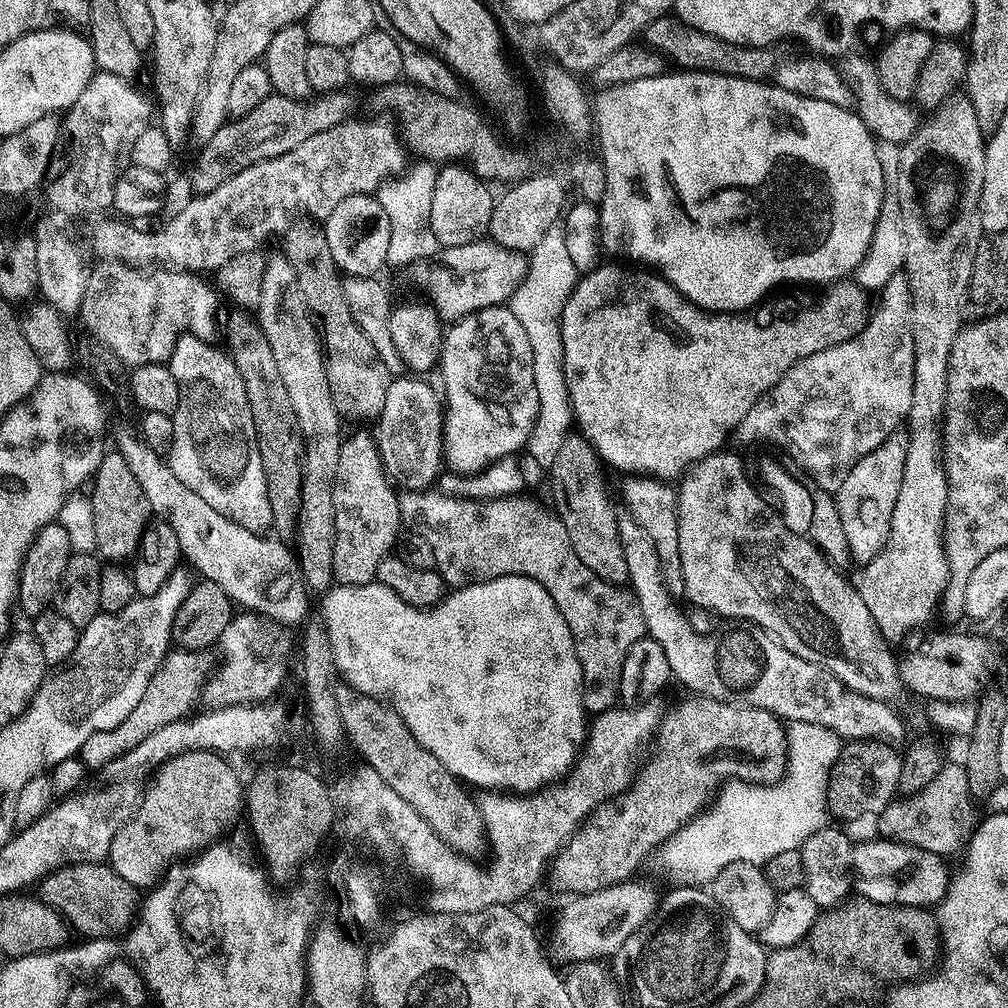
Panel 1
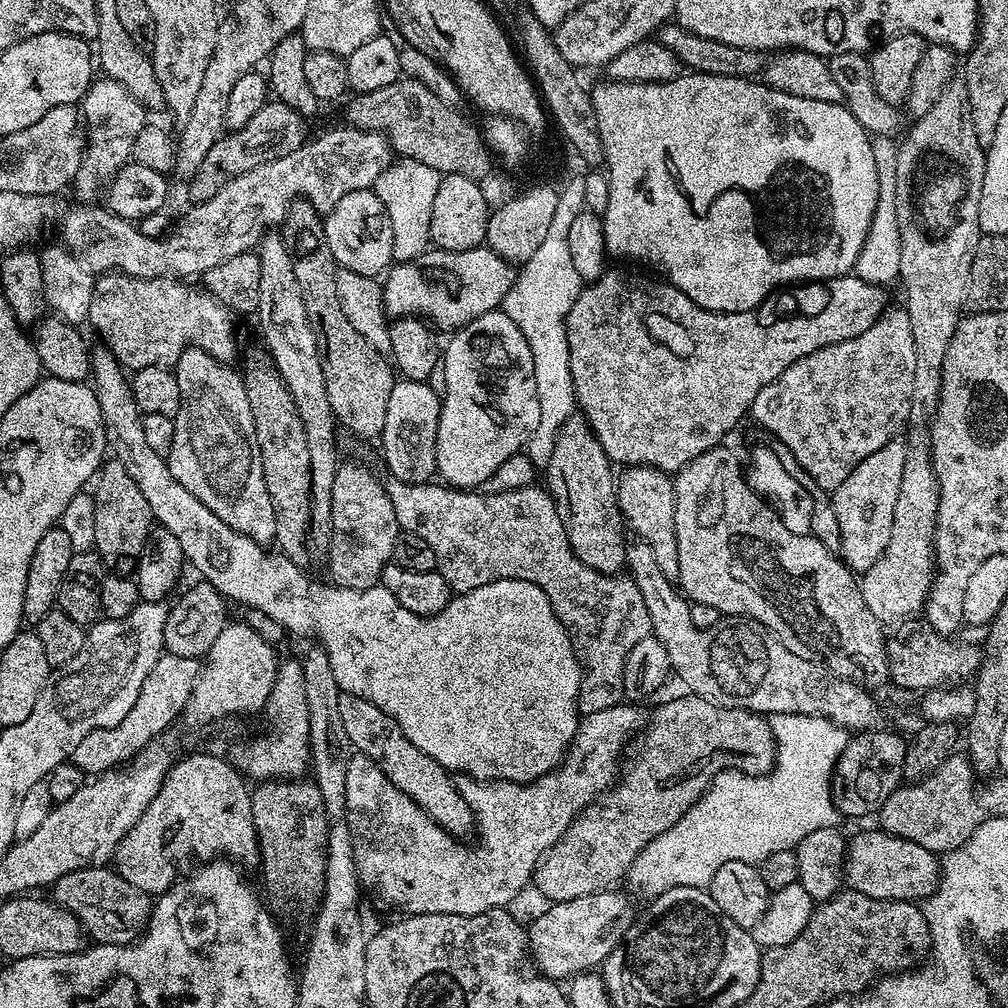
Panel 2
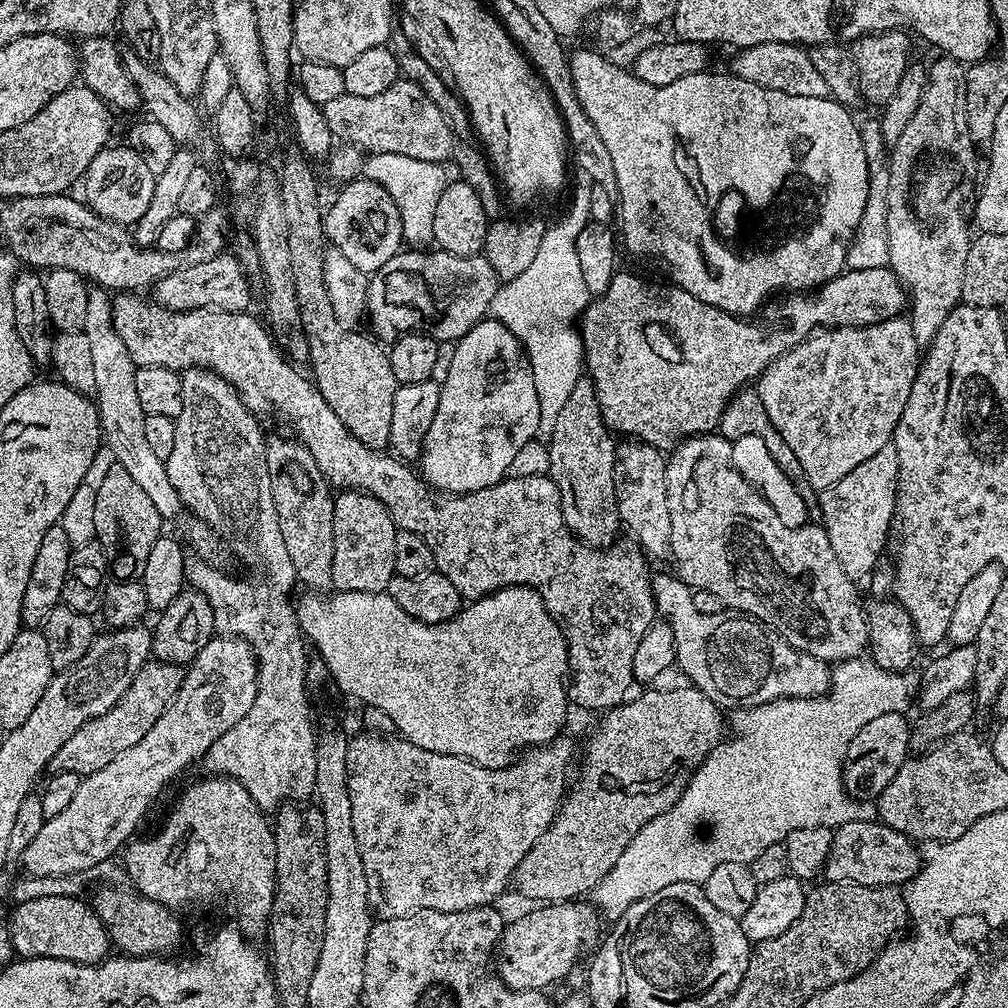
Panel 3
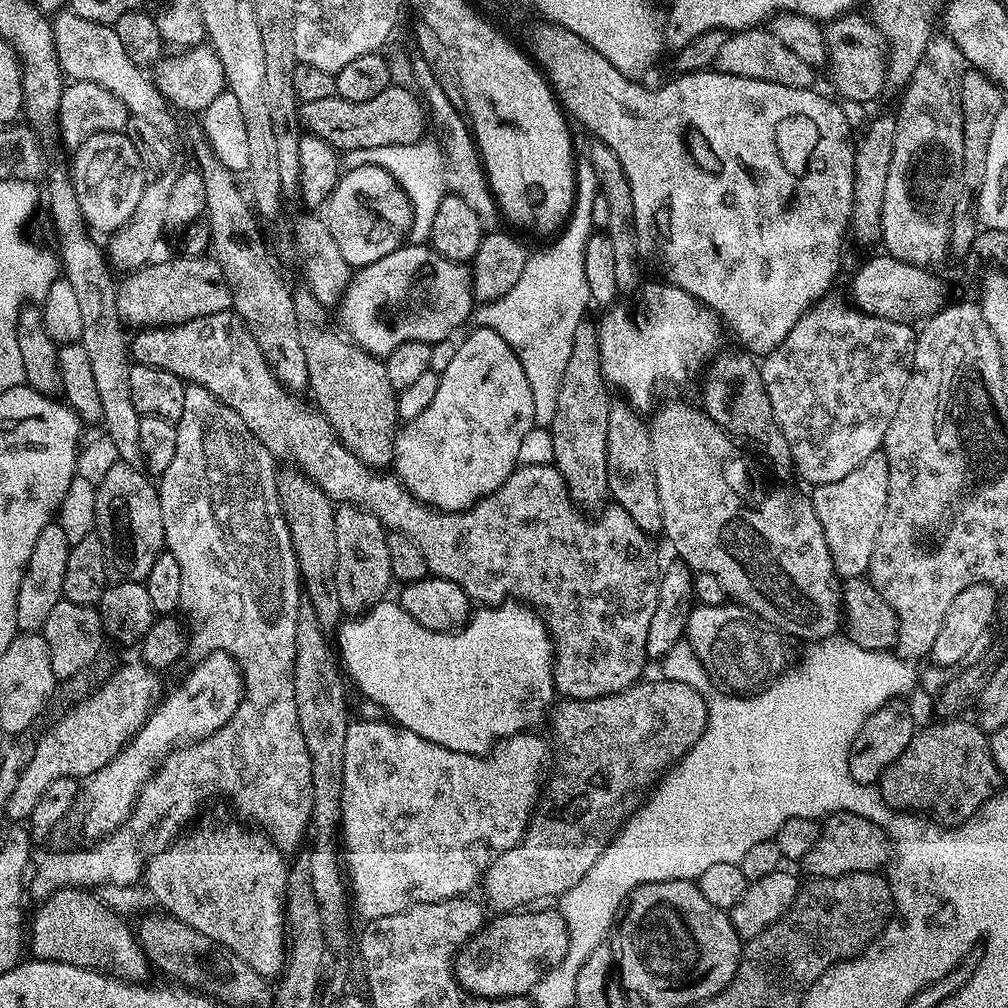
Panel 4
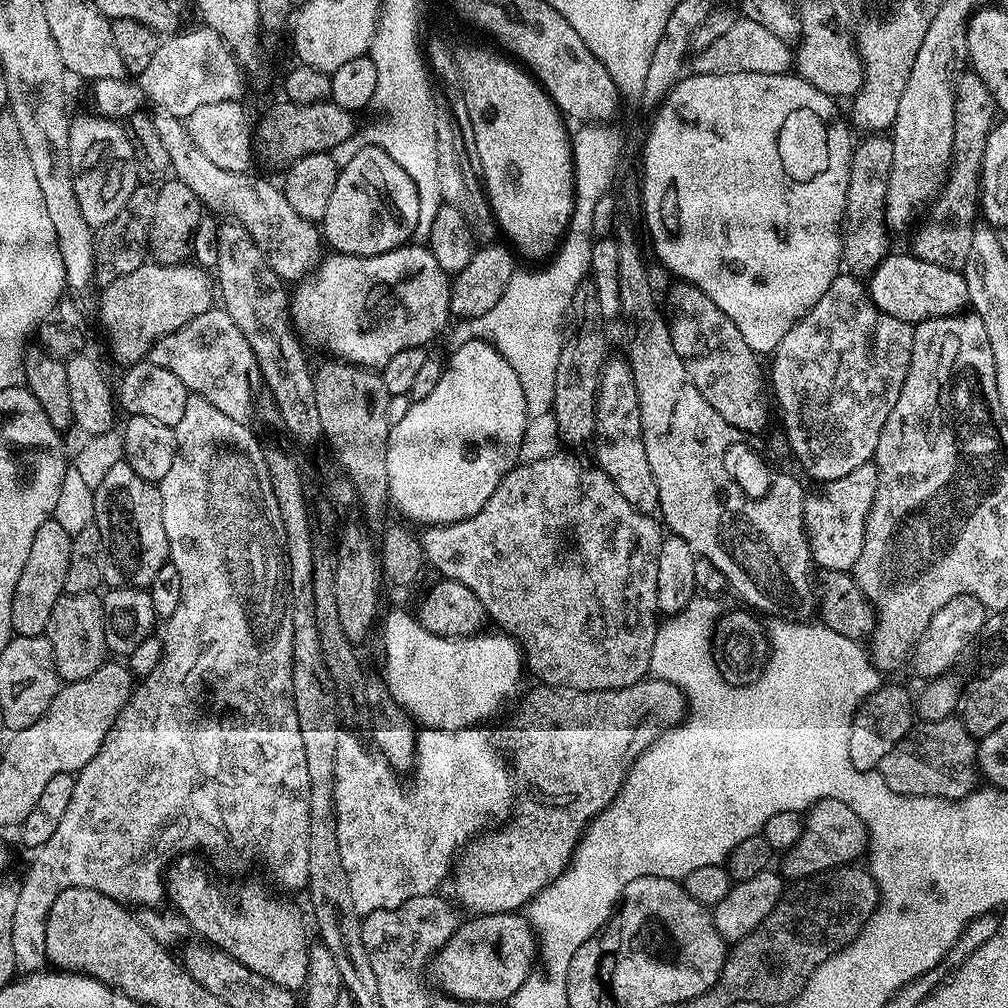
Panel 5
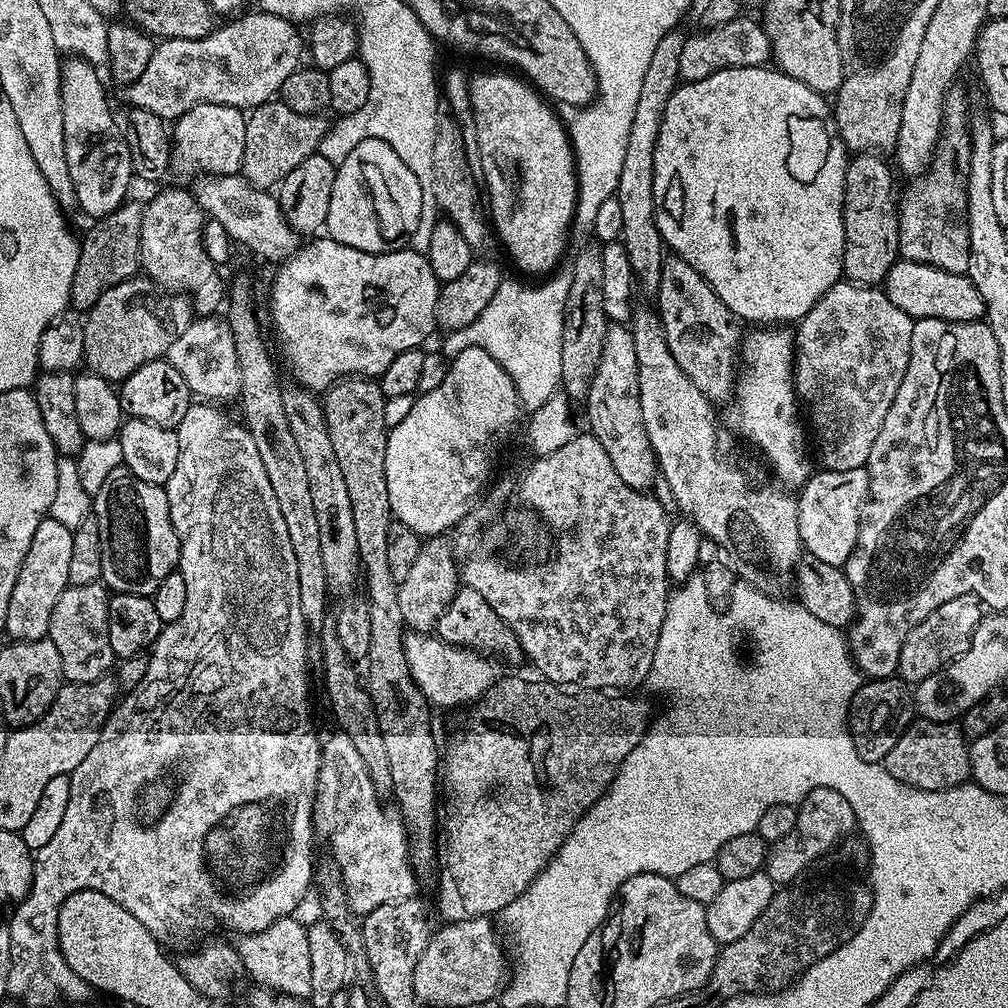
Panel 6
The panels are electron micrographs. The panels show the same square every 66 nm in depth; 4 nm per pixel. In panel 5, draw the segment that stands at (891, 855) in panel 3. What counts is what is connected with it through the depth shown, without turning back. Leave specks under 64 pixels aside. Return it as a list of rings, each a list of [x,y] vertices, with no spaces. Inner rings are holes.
[[[838,798],[819,800],[807,809],[804,816],[804,829],[802,838],[794,842],[794,846],[783,853],[784,860],[778,865],[778,871],[785,881],[795,882],[807,876],[819,876],[822,872],[831,872],[834,868],[843,868],[861,859],[860,855],[867,853],[870,848],[868,828]]]

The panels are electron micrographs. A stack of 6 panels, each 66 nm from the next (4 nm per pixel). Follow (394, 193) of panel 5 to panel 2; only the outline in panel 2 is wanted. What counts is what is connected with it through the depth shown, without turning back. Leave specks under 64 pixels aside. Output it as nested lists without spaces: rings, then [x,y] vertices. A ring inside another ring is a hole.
[[[363,188],[346,194],[338,206],[326,213],[323,221],[330,254],[334,254],[340,268],[376,278],[393,263],[394,226],[390,222],[390,214],[386,214],[386,206],[377,198],[375,191]]]

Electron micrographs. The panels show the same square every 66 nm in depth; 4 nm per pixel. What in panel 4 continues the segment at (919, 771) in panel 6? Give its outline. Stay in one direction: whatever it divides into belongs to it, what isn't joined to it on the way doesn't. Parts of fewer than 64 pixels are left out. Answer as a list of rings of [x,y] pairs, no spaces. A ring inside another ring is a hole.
[[[944,718],[940,724],[921,727],[913,736],[910,746],[902,750],[900,757],[880,776],[878,791],[885,804],[893,810],[913,814],[927,814],[935,823],[955,826],[969,820],[992,796],[1001,791],[1002,777],[992,757],[989,733],[968,718]]]

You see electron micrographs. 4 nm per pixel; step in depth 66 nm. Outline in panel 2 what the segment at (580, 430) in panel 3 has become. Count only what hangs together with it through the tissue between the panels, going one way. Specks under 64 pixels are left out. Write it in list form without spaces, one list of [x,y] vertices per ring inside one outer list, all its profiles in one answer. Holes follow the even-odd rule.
[[[573,414],[556,437],[554,454],[546,465],[547,491],[556,501],[558,518],[574,554],[594,570],[607,576],[623,573],[626,568],[626,521],[616,501],[617,477],[612,476],[613,461],[598,442],[583,415]]]

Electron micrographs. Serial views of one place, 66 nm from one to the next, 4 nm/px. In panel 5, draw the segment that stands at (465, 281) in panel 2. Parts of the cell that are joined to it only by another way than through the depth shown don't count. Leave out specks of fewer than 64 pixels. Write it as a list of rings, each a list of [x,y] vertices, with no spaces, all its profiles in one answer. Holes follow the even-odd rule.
[[[415,242],[409,243],[402,248],[383,252],[377,256],[341,256],[339,254],[328,254],[321,259],[311,274],[305,276],[303,280],[299,281],[291,289],[290,311],[292,314],[292,327],[296,329],[301,341],[305,345],[311,346],[313,344],[316,348],[325,348],[328,354],[341,360],[347,360],[349,364],[358,364],[362,368],[382,370],[386,366],[386,362],[390,362],[390,358],[394,354],[398,354],[398,350],[424,348],[428,346],[428,343],[444,327],[444,331],[449,327],[450,317],[452,316],[452,280],[449,273],[444,272],[442,266],[438,266],[438,262],[434,259],[434,254],[430,249]]]

